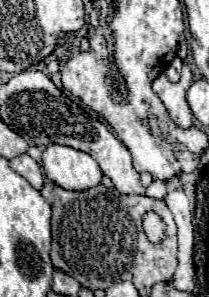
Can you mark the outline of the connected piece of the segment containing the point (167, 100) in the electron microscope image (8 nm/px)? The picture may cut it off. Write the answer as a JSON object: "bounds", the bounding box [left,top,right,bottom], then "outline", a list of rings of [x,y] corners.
{"bounds":[153,61,193,129],"outline":[[[185,61],[185,69],[181,71],[181,81],[179,83],[167,81],[167,77],[163,73],[153,81],[153,91],[157,93],[157,97],[167,107],[169,117],[181,129],[189,129],[193,125],[193,115],[191,115],[189,103],[185,99],[187,89],[191,87],[191,83],[193,83],[193,75],[191,75],[191,67],[187,65],[187,61]]]}

